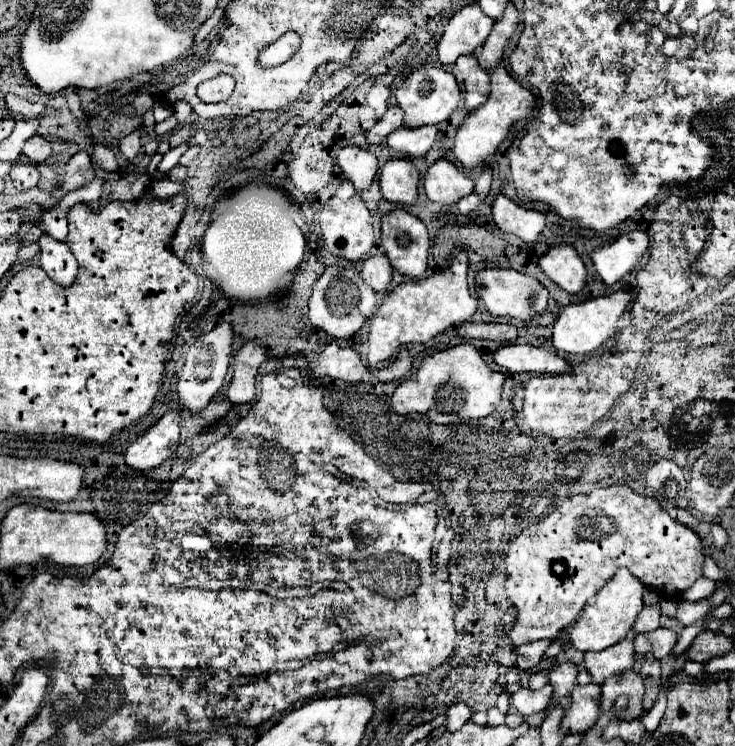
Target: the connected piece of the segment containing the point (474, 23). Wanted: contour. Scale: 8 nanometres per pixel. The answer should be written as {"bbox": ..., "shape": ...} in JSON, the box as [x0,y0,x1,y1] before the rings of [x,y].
{"bbox":[437,4,493,66],"shape":[[[477,4],[459,8],[445,24],[445,32],[437,44],[439,62],[451,66],[461,54],[473,54],[475,48],[483,46],[491,28],[493,18],[483,14]]]}

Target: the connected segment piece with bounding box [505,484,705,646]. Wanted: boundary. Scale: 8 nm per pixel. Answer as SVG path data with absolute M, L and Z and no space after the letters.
M623 484L599 488L591 494L575 494L553 510L553 514L549 514L543 522L523 530L509 546L505 556L505 588L507 598L517 608L517 620L509 632L509 640L513 646L535 640L555 640L563 628L571 626L579 618L587 600L595 596L623 566L629 568L629 572L637 576L643 586L655 588L667 598L677 598L703 576L703 560L705 556L697 532L671 518L655 498L639 496Z

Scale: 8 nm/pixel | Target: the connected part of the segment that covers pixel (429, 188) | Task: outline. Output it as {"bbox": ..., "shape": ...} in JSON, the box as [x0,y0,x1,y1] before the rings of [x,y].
{"bbox":[425,158,473,204],"shape":[[[439,158],[425,174],[425,194],[439,204],[457,204],[473,190],[473,180],[465,176],[455,164]]]}

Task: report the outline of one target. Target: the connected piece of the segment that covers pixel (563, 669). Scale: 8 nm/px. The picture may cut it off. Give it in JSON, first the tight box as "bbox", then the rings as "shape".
{"bbox":[545,662,579,710],"shape":[[[563,662],[563,664],[555,664],[555,666],[547,668],[545,672],[547,672],[547,678],[549,678],[549,684],[555,688],[549,708],[561,706],[563,710],[567,710],[569,704],[571,704],[569,694],[573,690],[573,686],[577,684],[579,668],[575,664],[571,664],[571,662]]]}

